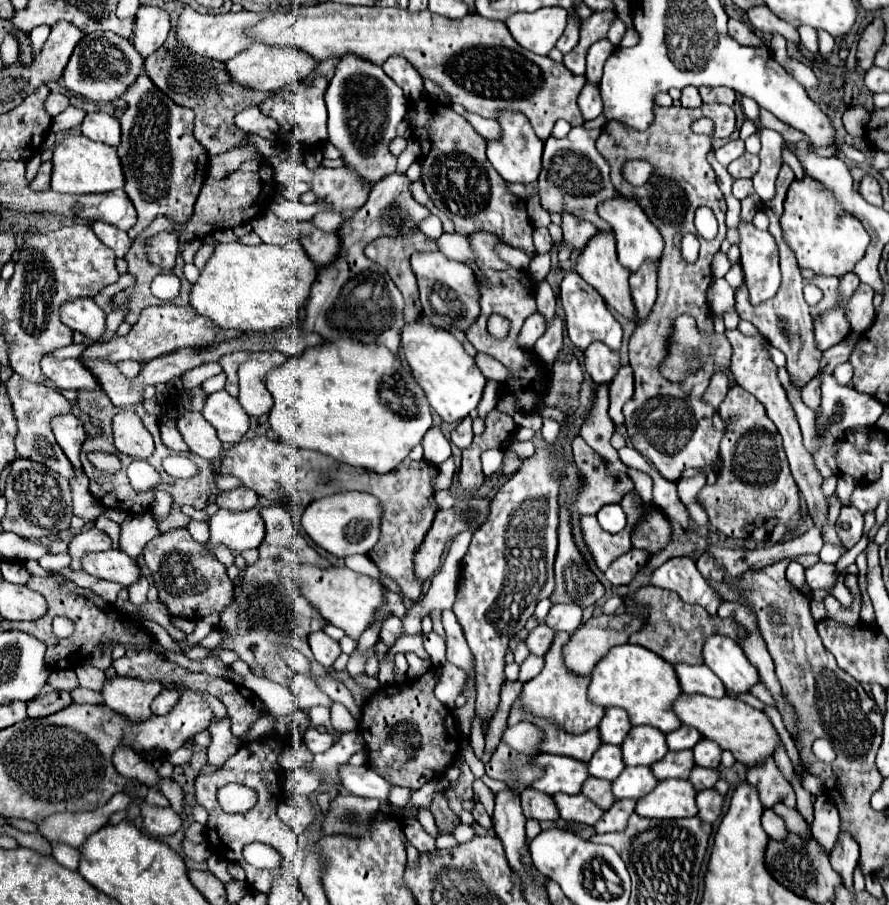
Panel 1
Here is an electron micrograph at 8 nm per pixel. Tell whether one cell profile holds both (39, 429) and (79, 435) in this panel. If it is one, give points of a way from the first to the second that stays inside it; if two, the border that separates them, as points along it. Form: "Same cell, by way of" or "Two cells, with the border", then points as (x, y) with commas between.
Two cells, with the border (72, 412), (53, 417), (50, 420), (50, 426), (57, 443), (63, 449), (63, 453), (65, 453), (74, 469)

